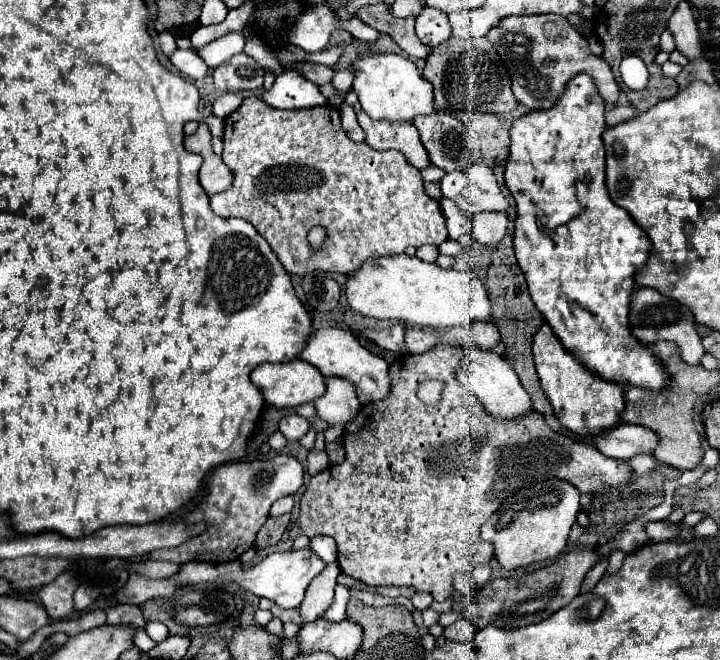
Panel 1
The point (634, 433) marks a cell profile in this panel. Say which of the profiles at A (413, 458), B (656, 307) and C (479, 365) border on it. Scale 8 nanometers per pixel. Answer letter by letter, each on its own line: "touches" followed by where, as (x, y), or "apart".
A: touches (607, 455)
B: apart
C: apart

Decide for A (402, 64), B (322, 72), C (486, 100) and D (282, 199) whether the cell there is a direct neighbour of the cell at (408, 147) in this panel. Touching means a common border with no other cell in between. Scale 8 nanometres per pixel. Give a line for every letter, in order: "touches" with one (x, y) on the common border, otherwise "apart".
A: touches (384, 119)
B: apart
C: apart
D: touches (393, 149)

